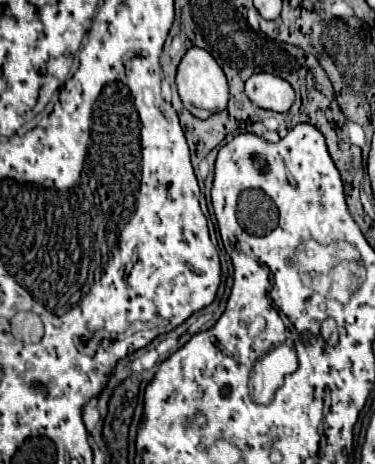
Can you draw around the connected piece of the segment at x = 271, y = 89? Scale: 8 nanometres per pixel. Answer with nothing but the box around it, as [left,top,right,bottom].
[245,72,295,112]

